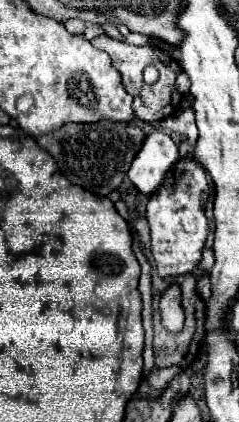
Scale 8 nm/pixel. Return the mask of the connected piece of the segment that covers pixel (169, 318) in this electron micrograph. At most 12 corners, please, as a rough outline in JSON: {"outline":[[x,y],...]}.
{"outline":[[171,284],[161,300],[161,324],[169,332],[181,330],[185,314],[181,292]]}

